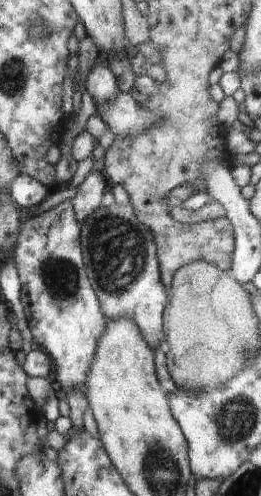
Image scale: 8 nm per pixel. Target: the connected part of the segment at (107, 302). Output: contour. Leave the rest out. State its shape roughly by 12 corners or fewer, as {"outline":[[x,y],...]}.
{"outline":[[131,204],[97,208],[80,250],[102,314],[169,351],[157,246]]}

